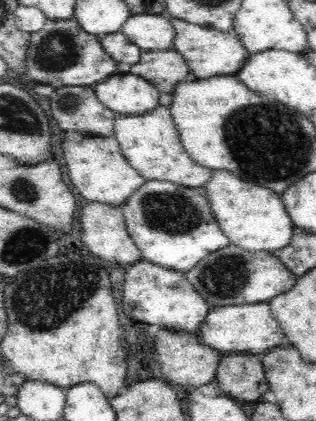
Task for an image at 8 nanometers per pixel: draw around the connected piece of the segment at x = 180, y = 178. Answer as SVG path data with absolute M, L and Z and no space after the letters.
M158 104L152 111L142 115L116 116L113 135L117 139L124 157L128 160L128 165L132 166L132 169L136 170L136 173L145 180L165 181L177 186L197 188L204 186L212 177L213 170L196 163L184 150L184 146L181 145L180 134L177 133L176 126L174 126L169 106Z

